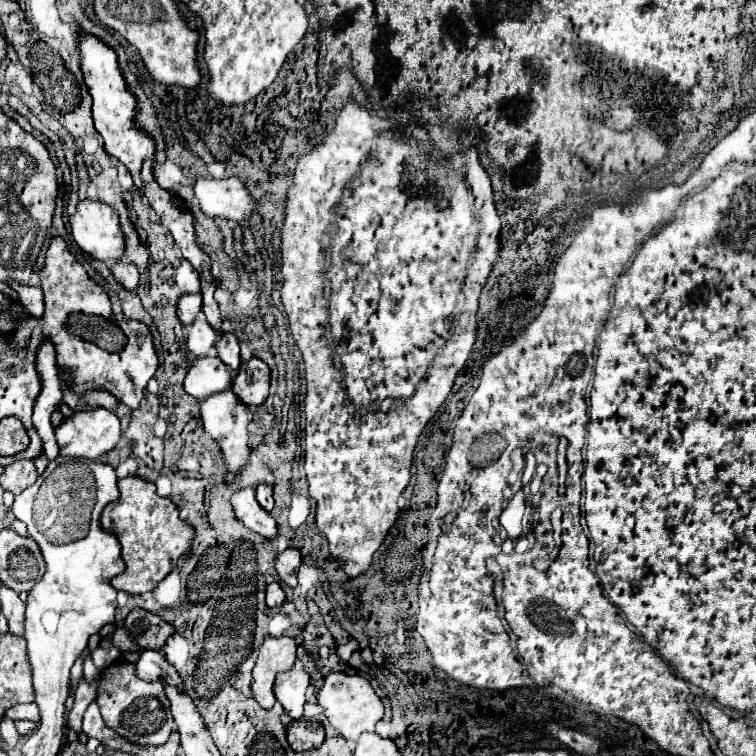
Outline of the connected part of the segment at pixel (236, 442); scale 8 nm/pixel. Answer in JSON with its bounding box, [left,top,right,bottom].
[201,391,251,481]

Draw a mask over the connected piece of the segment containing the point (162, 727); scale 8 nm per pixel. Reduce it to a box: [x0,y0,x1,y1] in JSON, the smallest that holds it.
[95,661,175,745]

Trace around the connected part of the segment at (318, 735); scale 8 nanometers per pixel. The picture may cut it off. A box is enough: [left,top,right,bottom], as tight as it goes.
[287,721,323,751]

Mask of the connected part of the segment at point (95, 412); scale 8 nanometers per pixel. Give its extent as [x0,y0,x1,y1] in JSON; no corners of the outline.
[55,407,121,459]

